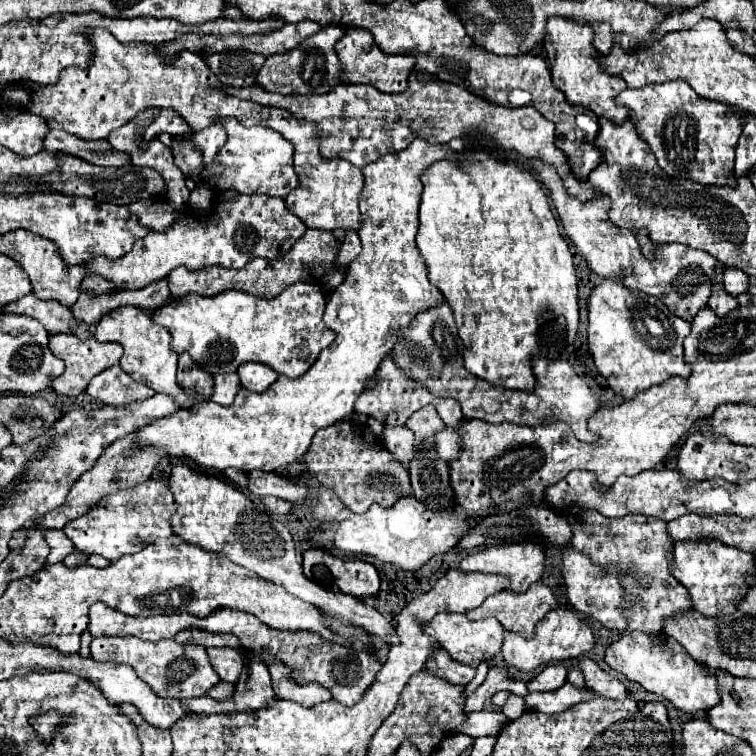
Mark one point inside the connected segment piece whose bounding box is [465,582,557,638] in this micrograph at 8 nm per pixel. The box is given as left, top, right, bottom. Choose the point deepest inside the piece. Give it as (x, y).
(518, 613)

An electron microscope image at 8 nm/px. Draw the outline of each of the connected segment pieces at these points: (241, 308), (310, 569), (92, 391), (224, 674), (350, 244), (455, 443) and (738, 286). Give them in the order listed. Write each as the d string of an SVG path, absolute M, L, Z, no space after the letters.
M297 282L273 300L261 300L241 290L225 290L211 298L187 294L153 310L151 320L169 330L175 354L187 352L211 376L237 372L245 362L261 362L277 374L295 378L303 376L313 362L311 358L335 340L335 334L323 326L323 312L323 290L317 284Z
M321 548L303 554L303 572L325 590L341 590L355 598L377 596L379 592L379 572L373 564L359 558L341 560Z
M111 366L89 382L87 394L101 400L103 404L123 406L127 402L151 398L155 392L149 386L135 382L131 376L127 376L121 366Z
M207 648L207 656L215 672L223 682L235 684L243 670L243 660L237 650L231 648Z
M349 230L349 232L345 234L343 246L341 246L341 250L339 250L337 264L341 264L341 266L351 264L359 252L361 252L361 240L359 240L359 236L357 236L355 230Z
M443 428L437 436L435 436L435 448L437 454L449 464L455 458L459 458L459 434L457 428Z
M727 268L727 270L723 272L723 284L725 284L725 290L727 290L731 296L739 296L739 294L747 292L749 278L747 278L747 274L743 274L743 270Z

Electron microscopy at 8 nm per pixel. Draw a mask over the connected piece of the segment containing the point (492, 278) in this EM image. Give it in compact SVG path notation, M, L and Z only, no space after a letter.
M475 144L467 152L459 152L459 158L439 160L439 162L431 164L421 174L421 182L423 182L423 196L421 196L421 208L419 208L421 224L419 224L419 234L417 234L417 248L419 248L421 256L425 258L425 264L429 266L429 280L441 290L441 294L445 296L445 300L449 302L449 306L455 314L455 322L459 326L459 336L465 344L465 352L463 352L465 368L473 376L483 378L491 384L499 384L509 390L511 388L513 390L531 390L535 386L535 376L531 372L533 352L539 352L539 356L545 356L545 358L557 358L561 354L563 342L571 342L575 338L577 326L579 326L577 276L575 276L575 268L573 268L573 256L569 252L567 242L559 234L559 226L557 226L557 220L551 212L551 206L549 206L547 196L543 192L543 186L521 164L517 164L513 160L503 160L501 156L495 156L495 154L489 154L479 144Z

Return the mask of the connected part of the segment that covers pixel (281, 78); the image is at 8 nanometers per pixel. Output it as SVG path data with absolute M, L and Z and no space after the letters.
M327 26L319 30L317 34L309 36L303 40L297 48L285 52L285 54L275 54L269 56L259 72L257 84L263 86L265 90L279 92L279 94L327 94L331 92L339 82L339 72L341 72L341 62L335 54L335 42L345 34L341 26Z

